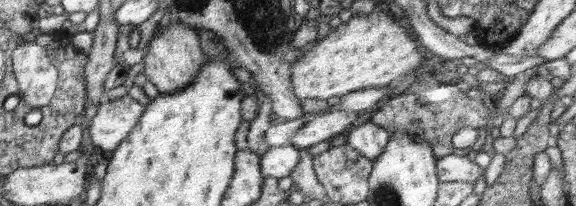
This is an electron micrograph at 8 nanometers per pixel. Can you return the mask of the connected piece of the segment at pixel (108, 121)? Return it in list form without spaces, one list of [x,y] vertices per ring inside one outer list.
[[[128,95],[113,101],[105,99],[90,120],[89,133],[93,145],[103,156],[118,149],[138,125],[144,109],[141,103]]]

